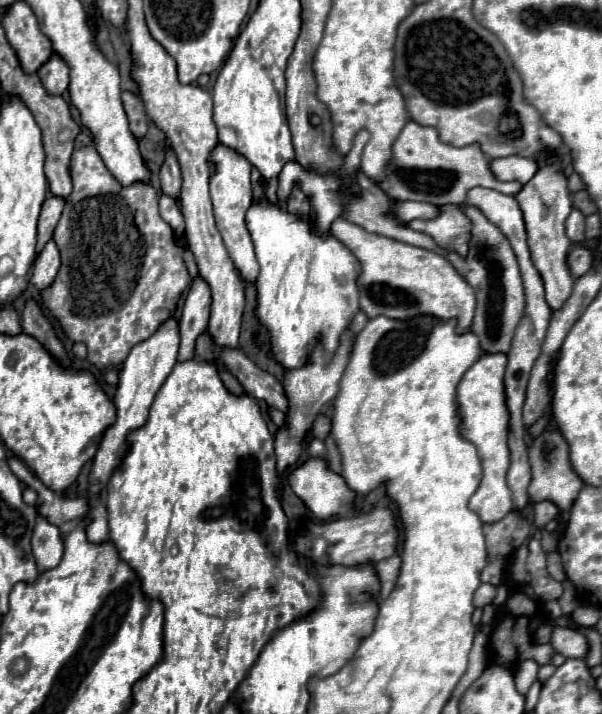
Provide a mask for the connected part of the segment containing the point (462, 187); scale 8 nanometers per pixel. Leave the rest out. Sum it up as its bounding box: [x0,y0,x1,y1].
[377,119,521,205]

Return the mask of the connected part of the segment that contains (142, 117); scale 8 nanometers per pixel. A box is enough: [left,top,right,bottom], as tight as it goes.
[121,91,147,139]

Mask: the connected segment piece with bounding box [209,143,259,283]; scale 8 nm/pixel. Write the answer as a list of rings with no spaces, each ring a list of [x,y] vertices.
[[[223,143],[215,145],[215,149],[209,155],[209,161],[215,165],[215,171],[209,179],[209,191],[211,191],[213,215],[215,215],[217,229],[223,237],[223,243],[225,243],[225,247],[229,251],[229,257],[235,263],[235,267],[239,269],[239,273],[247,281],[253,283],[255,275],[259,273],[259,265],[257,265],[257,259],[255,259],[255,253],[253,253],[253,243],[251,243],[249,231],[245,227],[245,213],[247,213],[247,207],[251,205],[251,195],[253,195],[251,163],[241,153],[237,153],[235,149],[231,149]]]

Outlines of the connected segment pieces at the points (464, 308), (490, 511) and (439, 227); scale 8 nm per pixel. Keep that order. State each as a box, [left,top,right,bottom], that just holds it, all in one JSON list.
[[331,219,475,331],[457,353,513,523],[411,207,471,253]]

